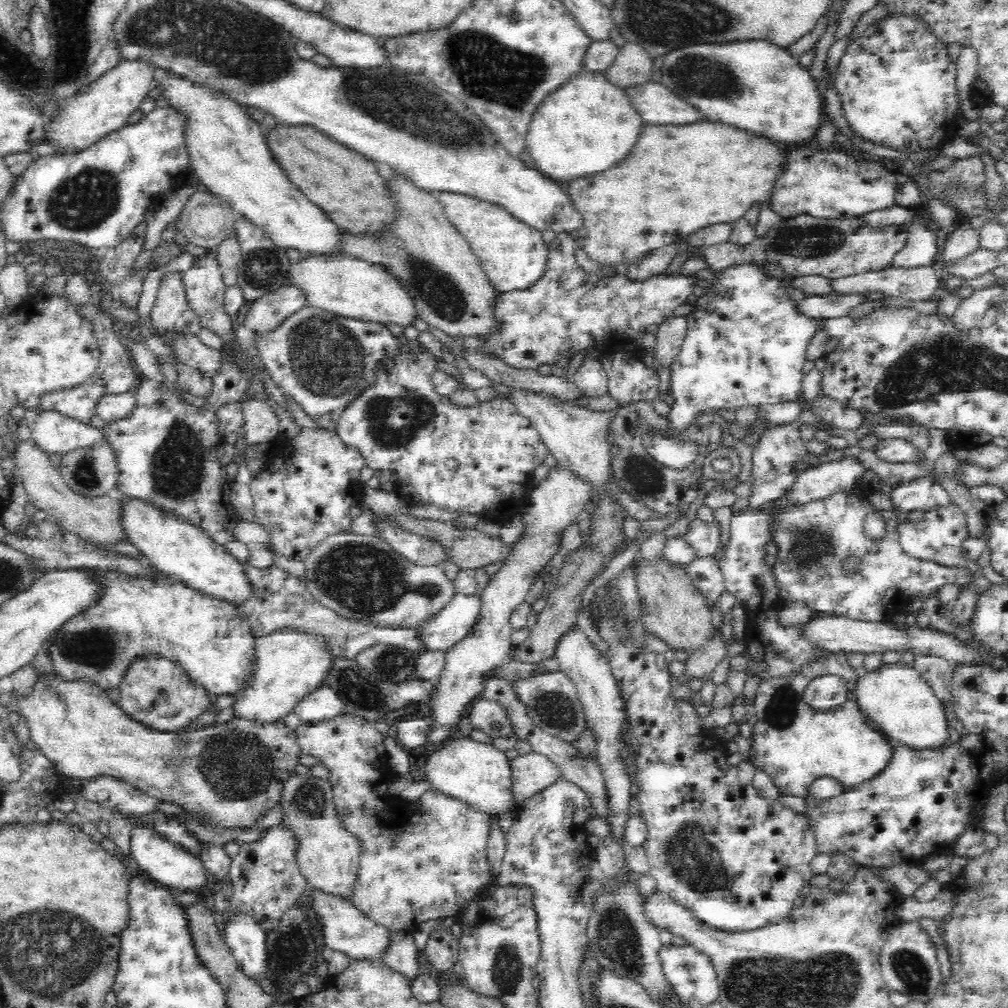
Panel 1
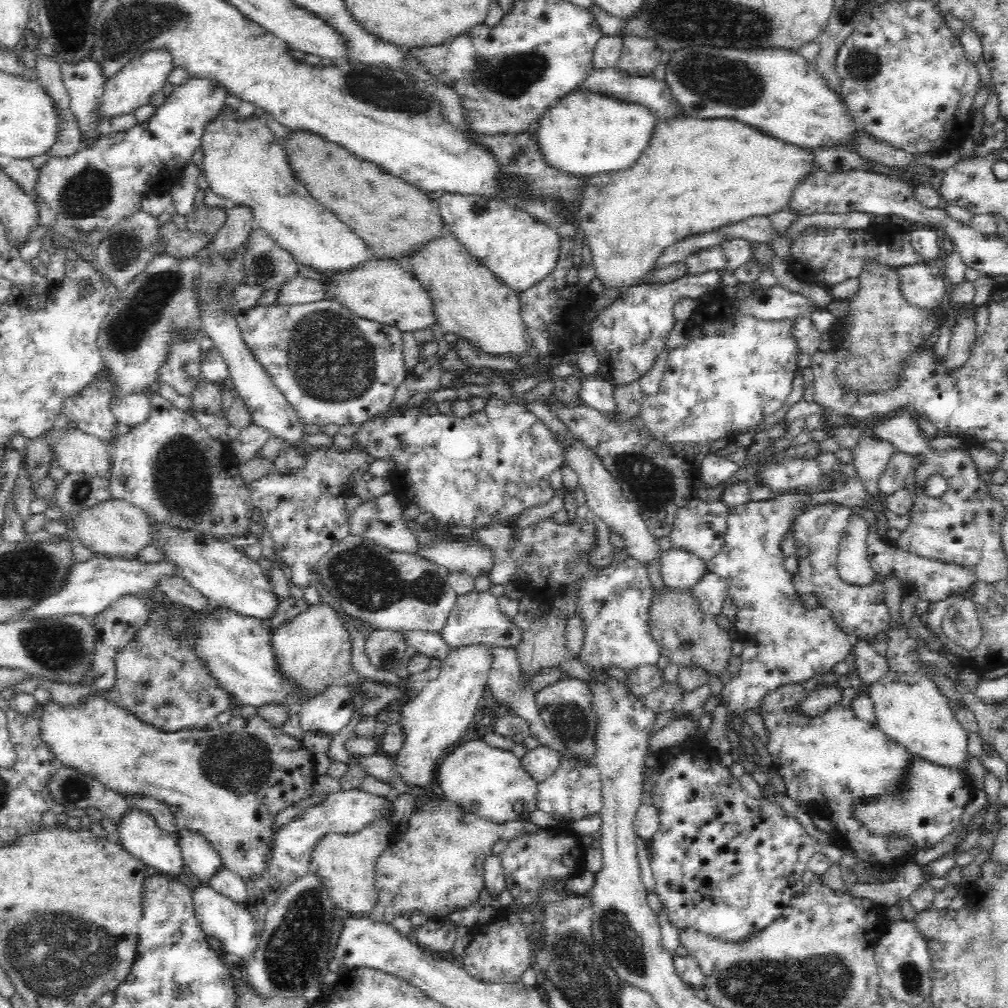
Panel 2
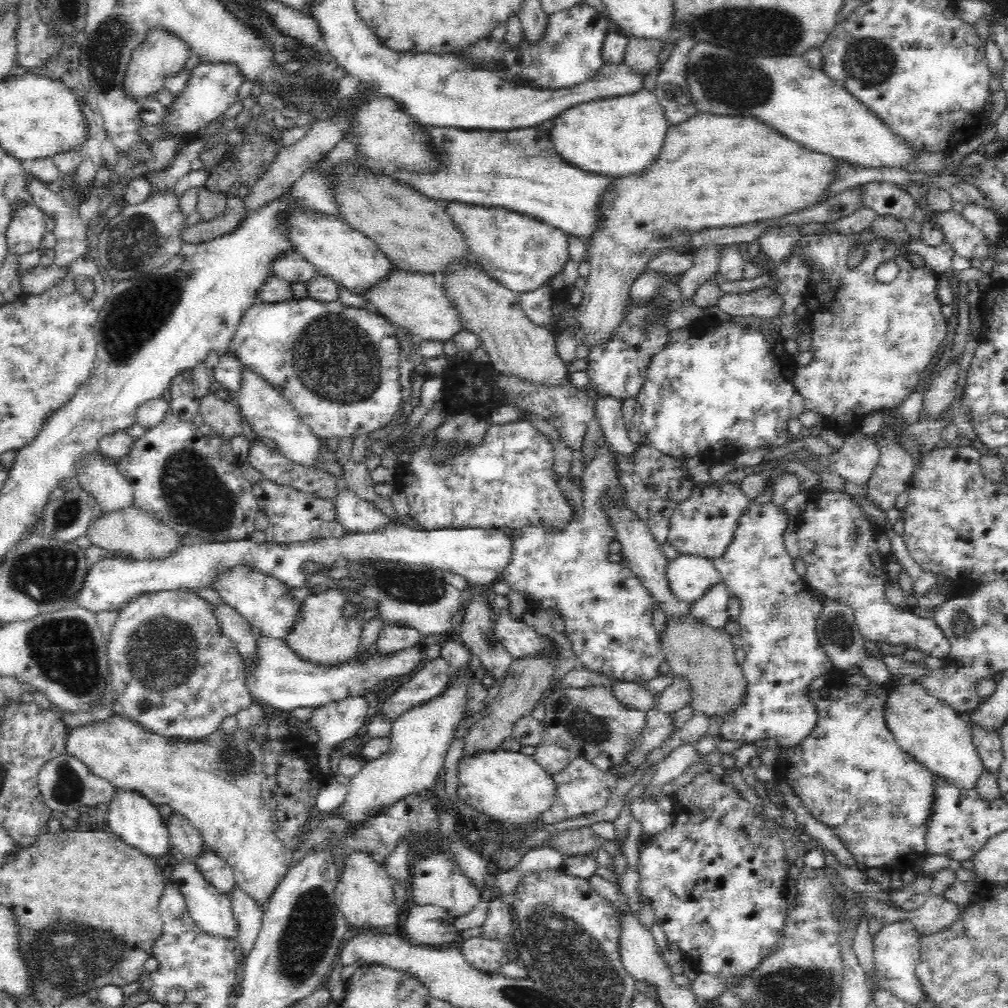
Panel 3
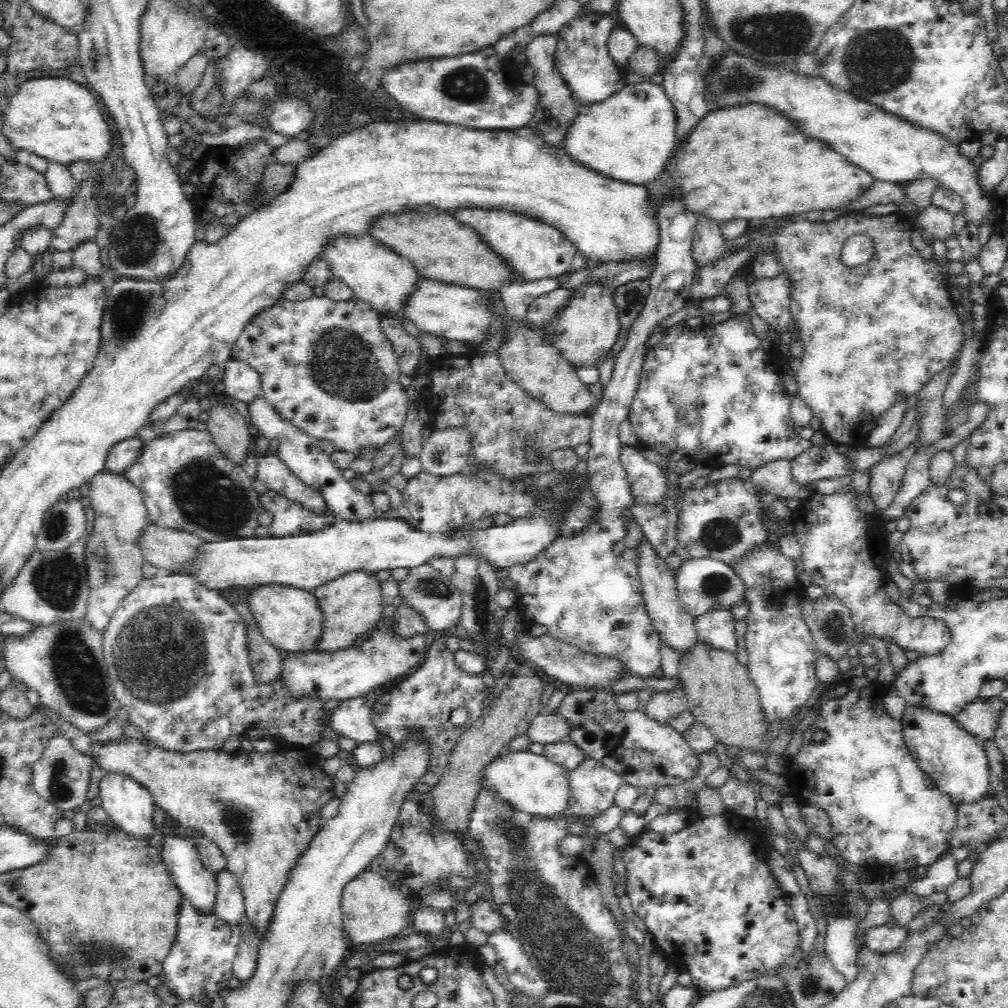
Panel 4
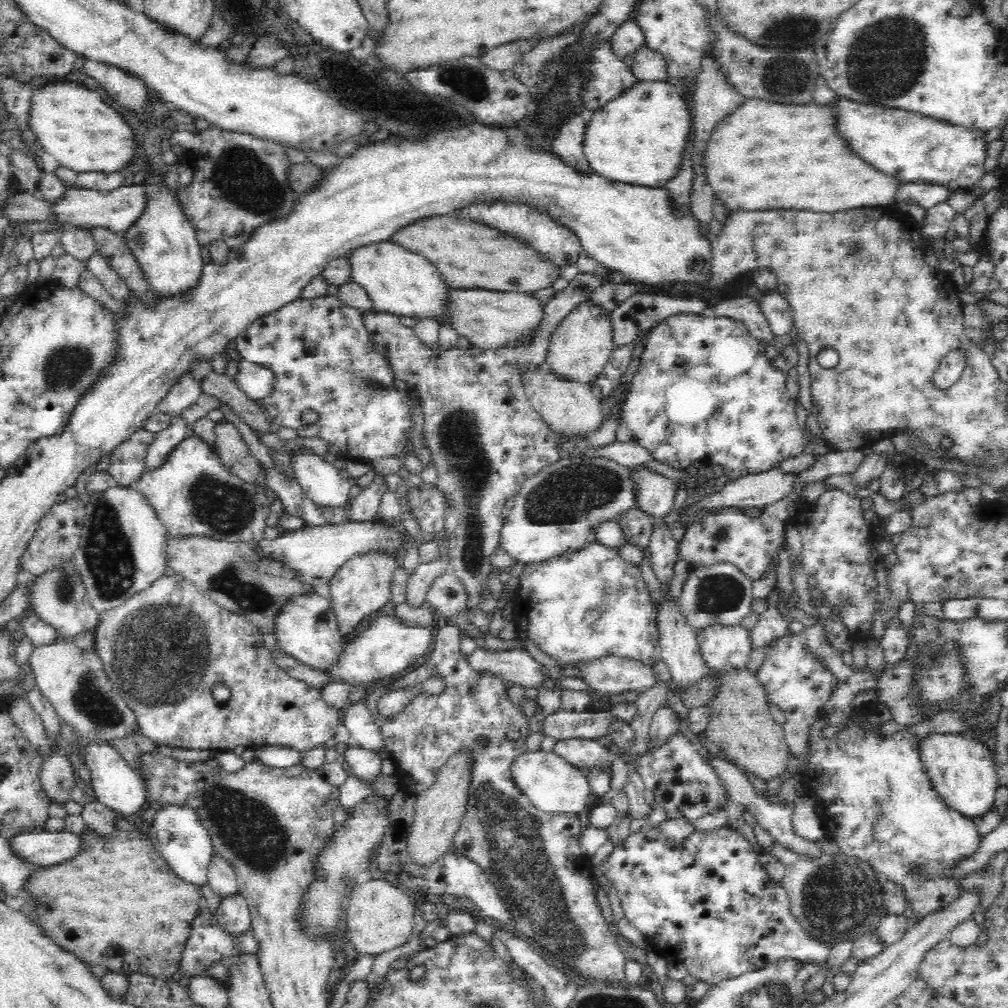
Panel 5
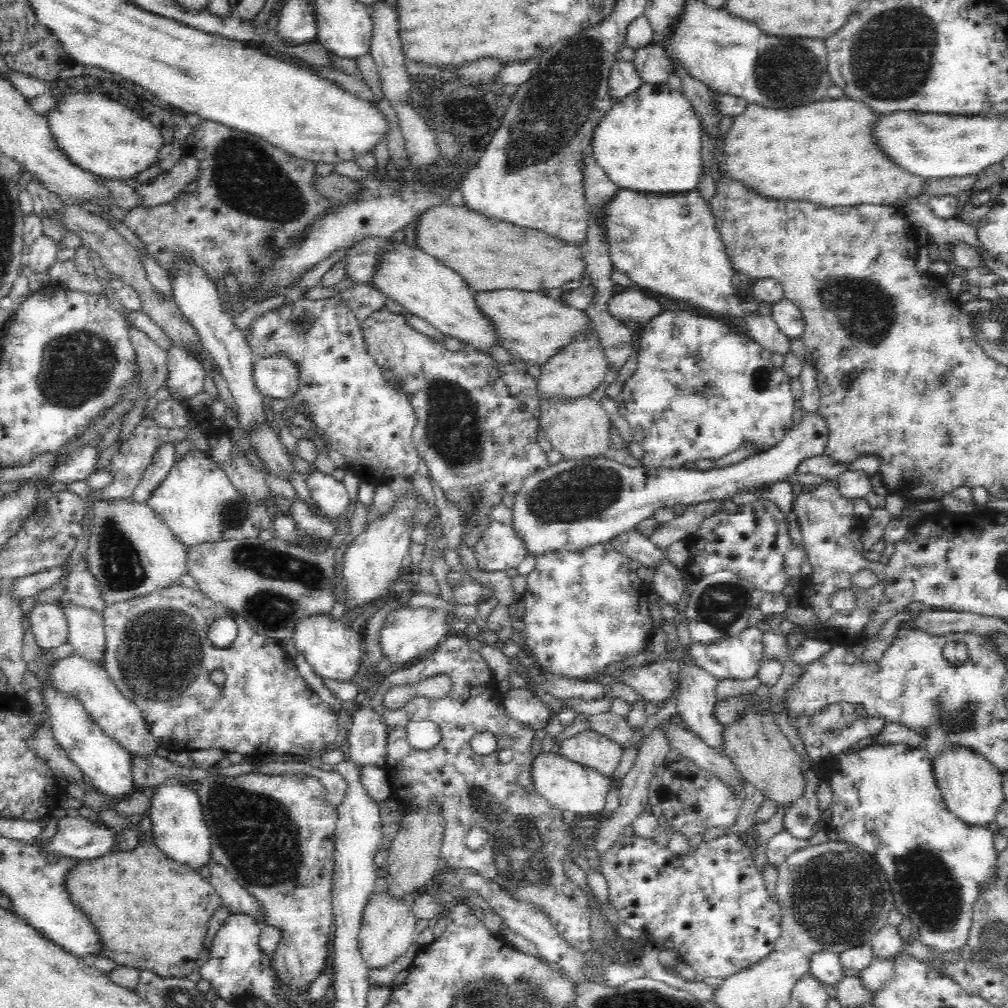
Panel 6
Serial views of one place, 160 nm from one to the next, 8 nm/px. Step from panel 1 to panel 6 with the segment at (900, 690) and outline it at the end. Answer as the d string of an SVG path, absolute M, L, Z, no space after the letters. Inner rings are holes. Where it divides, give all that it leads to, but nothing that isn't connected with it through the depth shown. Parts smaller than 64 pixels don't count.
M948 746L936 756L932 768L948 810L952 811L967 826L988 827L994 822L1005 794L1002 786L1002 775L999 769L992 766L981 754L970 752L966 748Z

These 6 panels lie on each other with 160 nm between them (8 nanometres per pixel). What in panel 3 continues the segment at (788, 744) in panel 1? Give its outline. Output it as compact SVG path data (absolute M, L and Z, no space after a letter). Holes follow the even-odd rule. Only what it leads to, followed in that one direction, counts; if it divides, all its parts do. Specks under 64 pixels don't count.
M839 671L832 674L823 687L811 693L811 700L817 706L817 728L800 745L790 748L782 760L777 760L776 772L780 772L784 776L785 782L806 805L808 812L828 826L832 834L840 839L841 845L860 867L881 867L887 872L892 872L896 868L900 870L909 868L910 864L916 864L916 860L927 856L926 832L928 832L928 820L930 820L930 816L934 812L934 804L936 804L936 787L934 787L933 772L916 762L912 755L904 752L888 729L887 720L884 717L884 706L888 700L889 687L890 683L874 684L861 673L847 675L844 671Z

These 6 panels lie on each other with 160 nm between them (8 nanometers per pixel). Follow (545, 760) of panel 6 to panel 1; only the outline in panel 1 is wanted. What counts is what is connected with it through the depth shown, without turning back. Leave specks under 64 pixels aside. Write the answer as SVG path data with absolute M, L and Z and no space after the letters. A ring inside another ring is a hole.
M466 737L444 743L426 758L423 770L434 789L492 817L521 809L512 791L510 762L506 753L494 745Z

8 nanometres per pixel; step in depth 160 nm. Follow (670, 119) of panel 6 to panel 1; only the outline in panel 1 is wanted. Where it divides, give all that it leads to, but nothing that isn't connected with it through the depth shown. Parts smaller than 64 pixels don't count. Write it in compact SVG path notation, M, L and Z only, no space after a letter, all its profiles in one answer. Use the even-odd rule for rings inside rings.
M583 70L572 77L570 82L566 82L558 90L548 94L544 100L545 102L533 117L525 145L534 159L535 169L542 172L548 179L573 182L588 174L614 168L618 162L628 158L628 154L634 150L636 142L640 139L640 132L646 124L640 118L636 107L632 107L623 89L613 85L603 71L595 73Z

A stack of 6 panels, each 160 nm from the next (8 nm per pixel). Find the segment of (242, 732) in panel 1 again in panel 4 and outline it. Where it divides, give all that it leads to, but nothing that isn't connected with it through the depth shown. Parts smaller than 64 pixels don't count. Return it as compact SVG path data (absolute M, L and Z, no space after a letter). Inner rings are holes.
M130 737L102 745L100 750L92 752L91 757L105 771L120 771L136 779L150 791L153 804L165 810L174 823L216 844L224 855L227 871L236 879L244 895L246 920L257 938L266 940L278 896L287 885L292 868L308 850L312 838L320 832L324 821L320 817L321 809L335 797L334 780L322 771L318 758L298 748L286 750L283 754L255 749L233 753L222 749L180 753L151 747L148 741Z

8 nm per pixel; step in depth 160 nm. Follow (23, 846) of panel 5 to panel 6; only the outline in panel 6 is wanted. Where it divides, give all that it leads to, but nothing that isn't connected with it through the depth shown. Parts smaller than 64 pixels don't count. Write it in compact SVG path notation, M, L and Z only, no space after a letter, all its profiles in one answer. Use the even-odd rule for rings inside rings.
M64 816L55 820L55 823L57 825L56 834L46 844L42 844L42 849L46 851L78 858L78 860L92 860L92 858L100 858L110 853L110 848L118 844L118 831L94 817Z

